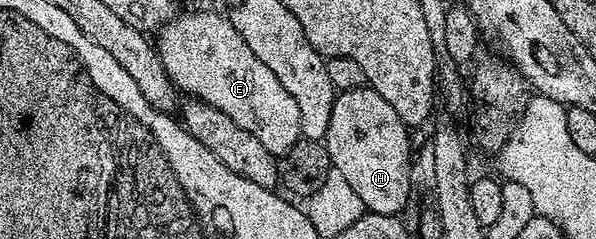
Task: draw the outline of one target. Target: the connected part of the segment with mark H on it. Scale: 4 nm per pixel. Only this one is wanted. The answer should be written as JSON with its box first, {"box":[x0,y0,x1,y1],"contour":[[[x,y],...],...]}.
{"box":[323,88,412,214],"contour":[[[355,88],[349,92],[341,92],[334,102],[334,110],[330,114],[330,130],[326,130],[323,145],[328,149],[335,172],[342,174],[346,182],[354,189],[354,194],[362,198],[368,212],[400,214],[412,196],[412,160],[408,155],[412,152],[412,144],[408,141],[409,125],[398,118],[394,106],[382,98],[373,88]]]}

